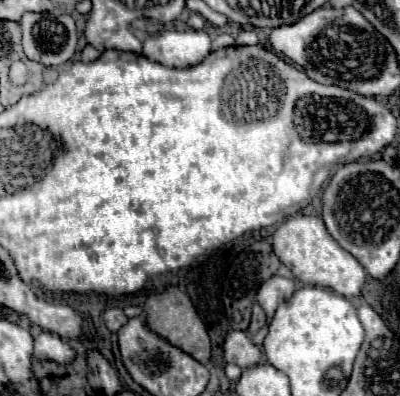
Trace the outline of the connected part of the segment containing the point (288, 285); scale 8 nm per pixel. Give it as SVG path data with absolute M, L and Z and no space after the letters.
M271 276L269 280L265 280L265 282L261 284L261 288L259 288L259 292L257 292L257 302L259 302L259 306L265 310L267 320L271 320L271 316L275 314L275 308L277 308L283 300L291 298L293 290L295 290L293 280L281 278L281 276Z

